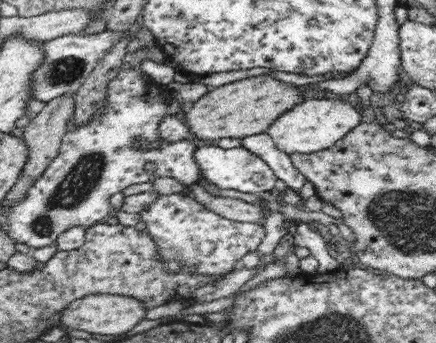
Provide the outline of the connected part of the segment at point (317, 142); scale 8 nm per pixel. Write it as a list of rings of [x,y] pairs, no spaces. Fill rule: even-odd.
[[[311,99],[304,100],[287,109],[267,127],[266,132],[275,146],[289,154],[317,152],[336,143],[353,127],[362,122],[363,116],[354,106],[342,100]]]

